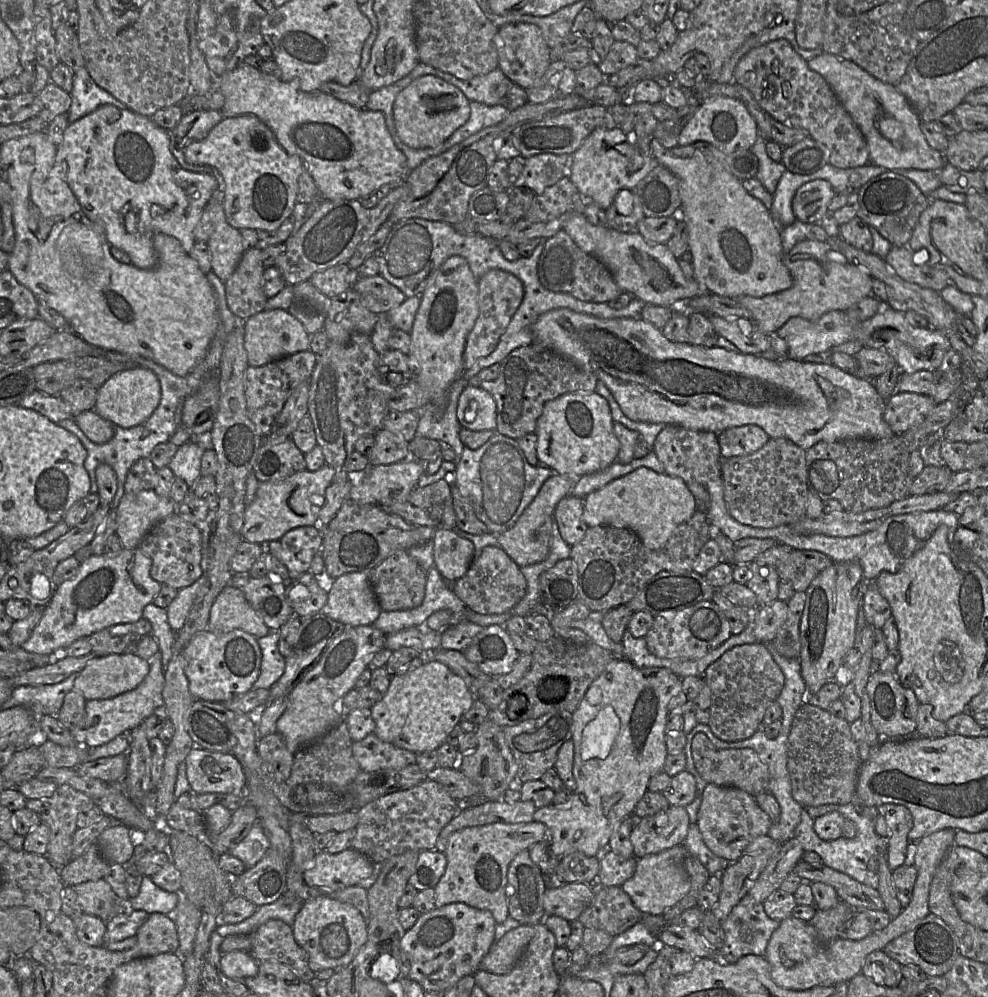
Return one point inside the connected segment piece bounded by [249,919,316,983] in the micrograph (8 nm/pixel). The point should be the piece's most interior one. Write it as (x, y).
(273, 940)

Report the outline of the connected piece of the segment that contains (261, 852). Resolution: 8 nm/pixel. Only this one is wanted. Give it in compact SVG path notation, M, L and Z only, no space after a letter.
M256 822L249 833L228 853L240 859L248 869L255 866L270 848L267 835L261 824Z

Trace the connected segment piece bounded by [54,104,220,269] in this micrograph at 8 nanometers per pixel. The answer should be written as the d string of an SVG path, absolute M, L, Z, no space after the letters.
M104 104L70 123L61 144L57 146L54 164L63 160L67 162L66 182L83 213L101 225L108 243L127 253L131 264L139 269L152 269L157 265L158 256L153 246L156 233L176 238L186 253L192 250L196 243L194 229L214 191L220 186L211 174L183 169L171 152L170 141L171 133L158 126L151 117L128 108L119 109L112 104Z

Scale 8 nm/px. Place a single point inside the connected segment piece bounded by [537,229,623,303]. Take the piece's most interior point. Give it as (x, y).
(563, 267)

